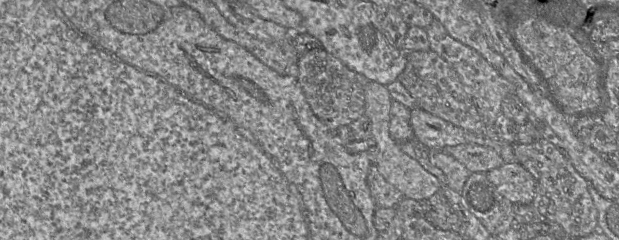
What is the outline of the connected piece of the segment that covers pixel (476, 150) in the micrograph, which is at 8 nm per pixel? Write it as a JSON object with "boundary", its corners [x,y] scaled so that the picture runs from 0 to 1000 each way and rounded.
{"boundary":[[[751,596],[722,608],[714,617],[712,629],[732,650],[746,679],[759,721],[787,721],[814,683],[809,650],[796,621],[771,600]]]}

